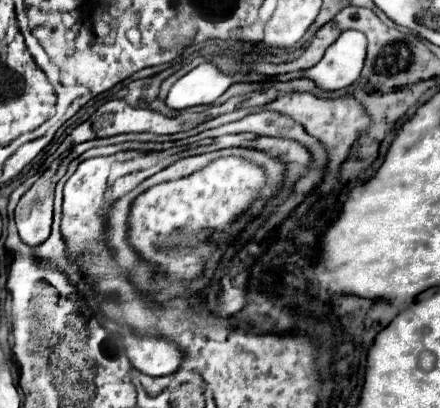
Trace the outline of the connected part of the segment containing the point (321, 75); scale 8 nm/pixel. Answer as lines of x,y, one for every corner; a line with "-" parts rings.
344,30
338,40
328,46
324,58
300,76
316,82
318,88
334,92
354,84
362,72
366,54
366,38
358,30

